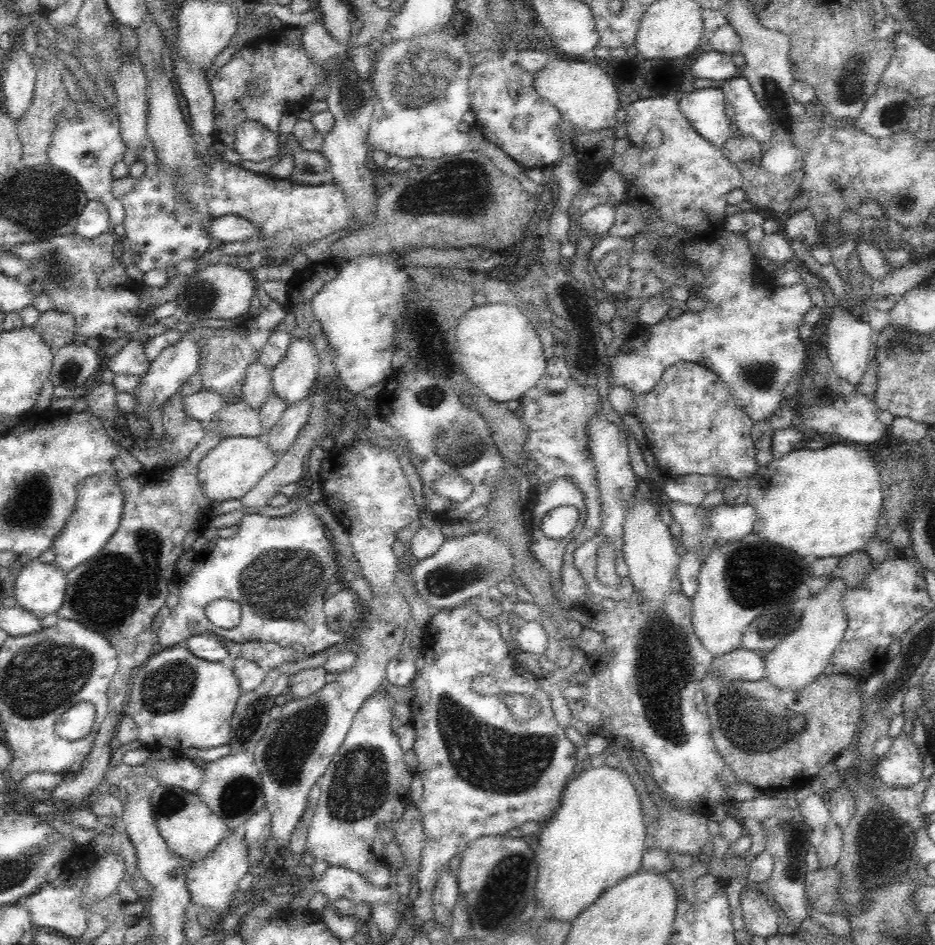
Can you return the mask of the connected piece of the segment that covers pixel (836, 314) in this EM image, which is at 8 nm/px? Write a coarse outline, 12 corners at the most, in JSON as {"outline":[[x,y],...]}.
{"outline":[[836,305],[826,349],[836,376],[858,384],[875,335],[861,313]]}

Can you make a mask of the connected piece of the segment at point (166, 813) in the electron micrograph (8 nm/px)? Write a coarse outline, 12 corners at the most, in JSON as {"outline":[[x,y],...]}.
{"outline":[[159,784],[149,797],[168,848],[204,858],[230,830],[195,792]]}

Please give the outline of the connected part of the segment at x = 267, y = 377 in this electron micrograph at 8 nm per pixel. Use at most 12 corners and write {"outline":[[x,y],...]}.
{"outline":[[256,362],[245,372],[241,398],[260,408],[274,393],[271,368]]}

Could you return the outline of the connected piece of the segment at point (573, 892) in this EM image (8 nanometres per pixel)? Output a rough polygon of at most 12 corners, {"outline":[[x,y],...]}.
{"outline":[[585,765],[538,830],[536,904],[574,920],[641,869],[640,795]]}

